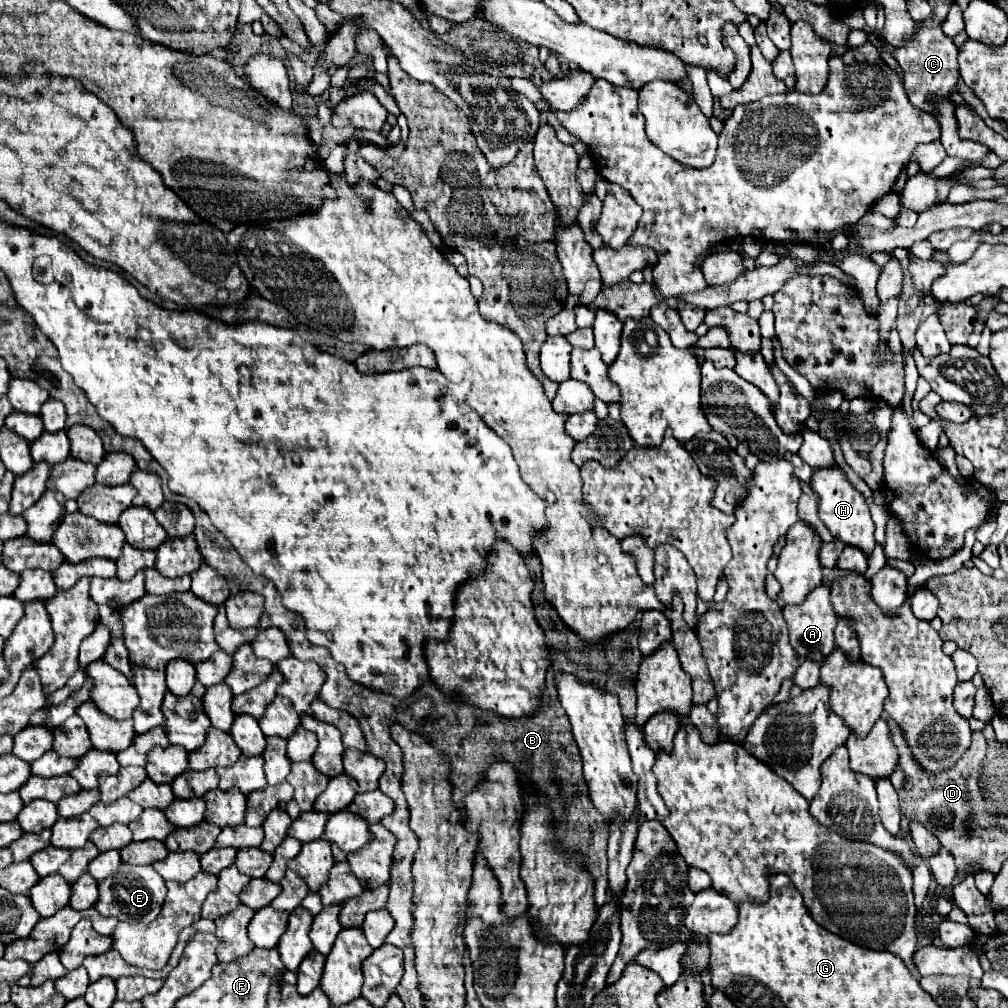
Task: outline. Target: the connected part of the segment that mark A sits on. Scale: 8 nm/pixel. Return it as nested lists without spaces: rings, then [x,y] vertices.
[[[825,585],[815,587],[803,605],[795,605],[791,609],[783,609],[783,617],[787,621],[789,629],[789,641],[801,659],[811,659],[811,661],[823,661],[833,649],[835,649],[835,639],[833,639],[833,629],[837,625],[835,613],[831,613],[831,593],[827,593]]]

